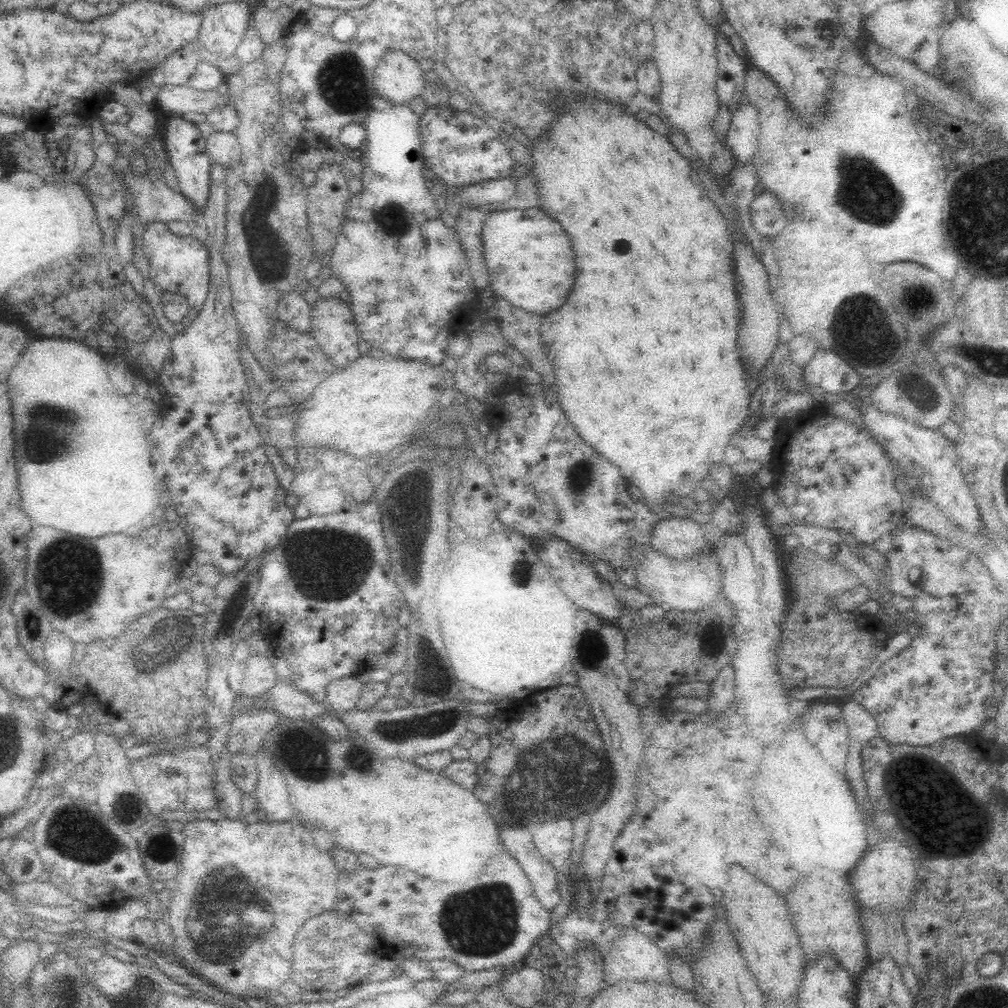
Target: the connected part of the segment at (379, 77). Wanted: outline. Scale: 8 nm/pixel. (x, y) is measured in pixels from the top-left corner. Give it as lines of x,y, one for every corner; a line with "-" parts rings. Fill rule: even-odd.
400,50
387,51
374,70
376,92
388,102
417,108
428,78
422,65

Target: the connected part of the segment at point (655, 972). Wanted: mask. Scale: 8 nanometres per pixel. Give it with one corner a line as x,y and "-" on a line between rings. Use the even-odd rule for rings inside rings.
634,928
627,930
619,937
616,937
611,950
604,952
603,975
605,984
612,986
624,980
636,980
638,982
672,982
668,974
668,958
660,951
660,948
652,943
646,935

